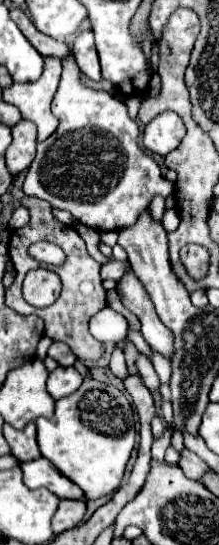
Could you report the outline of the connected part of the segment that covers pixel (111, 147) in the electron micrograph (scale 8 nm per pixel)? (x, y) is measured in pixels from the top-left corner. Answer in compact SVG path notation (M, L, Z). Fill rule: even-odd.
M69 47L69 53L63 57L61 83L51 103L59 127L37 145L37 157L27 171L23 191L69 211L85 227L101 232L120 230L135 225L157 193L173 195L175 185L163 179L153 157L139 149L139 127L129 117L127 105L107 91L83 85L79 75L81 69ZM85 193L109 193L109 197L87 201Z

